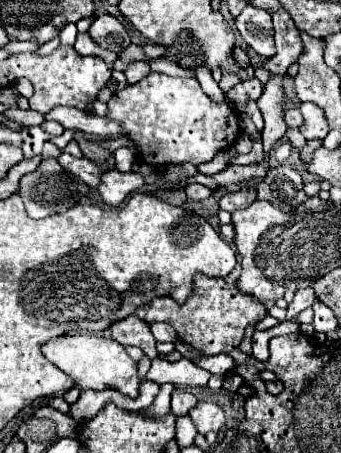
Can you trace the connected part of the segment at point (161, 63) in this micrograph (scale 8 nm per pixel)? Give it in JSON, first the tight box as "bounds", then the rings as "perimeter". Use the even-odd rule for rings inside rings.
{"bounds":[150,59,194,77],"perimeter":[[[154,59],[154,61],[150,61],[150,67],[152,67],[152,71],[160,71],[166,75],[174,75],[174,77],[194,77],[192,69],[184,69],[178,63],[168,61],[168,59]]]}

